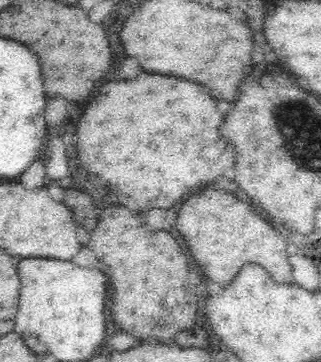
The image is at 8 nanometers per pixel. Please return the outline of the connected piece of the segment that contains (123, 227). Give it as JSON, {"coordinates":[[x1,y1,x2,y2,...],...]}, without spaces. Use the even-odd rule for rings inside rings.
{"coordinates":[[110,206,102,212,98,226,89,234,88,248,94,250,98,260,110,268,108,274,110,274,112,294,110,294,108,310,110,310,110,318,114,326,119,331,124,331,140,342,168,343,174,341,176,334,181,330,198,330,202,324,199,310,194,305,188,310,184,308,188,300,186,288,190,288,188,270,186,270,188,260,168,232,150,232,144,226,144,222,138,216,134,216,130,210,122,206]]}

